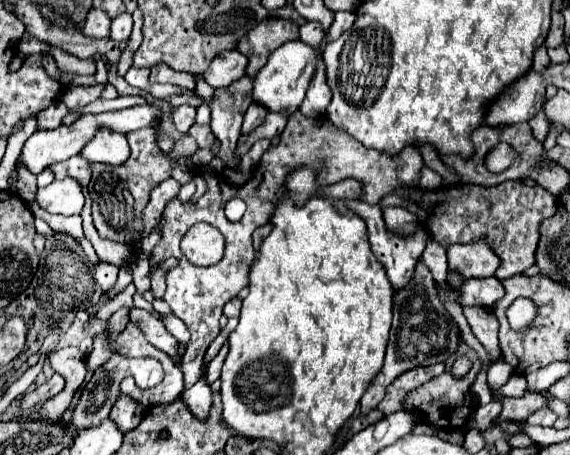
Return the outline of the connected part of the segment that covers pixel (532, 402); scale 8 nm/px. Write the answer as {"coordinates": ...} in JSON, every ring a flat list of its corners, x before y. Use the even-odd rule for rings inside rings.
{"coordinates":[[526,392,520,398,504,398,502,400,502,412,496,418,494,424,498,424,498,420,512,420,512,422,522,422,528,418,528,414,532,414,534,410,546,406,546,400,542,400,542,396]]}

